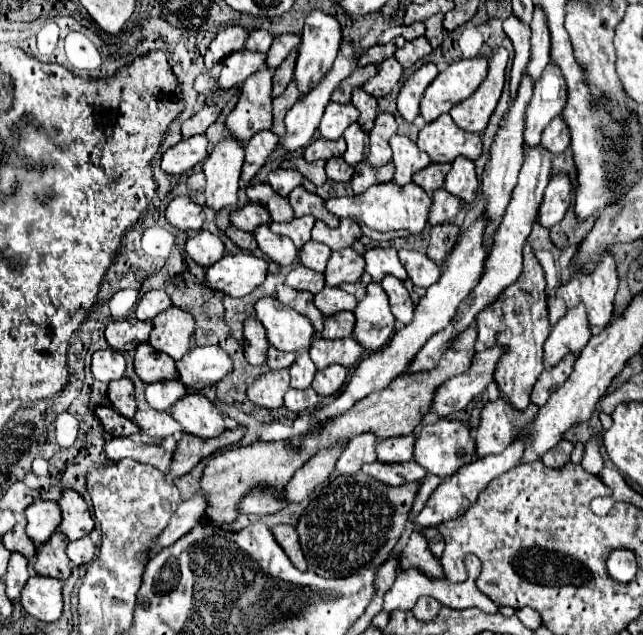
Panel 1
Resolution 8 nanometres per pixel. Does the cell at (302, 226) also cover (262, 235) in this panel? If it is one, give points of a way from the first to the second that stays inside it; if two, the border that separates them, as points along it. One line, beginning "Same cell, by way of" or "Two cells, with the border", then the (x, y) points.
Two cells, with the border (269, 225), (270, 229), (274, 233), (285, 235), (286, 237), (292, 239), (292, 241), (296, 244), (296, 247), (299, 250)

